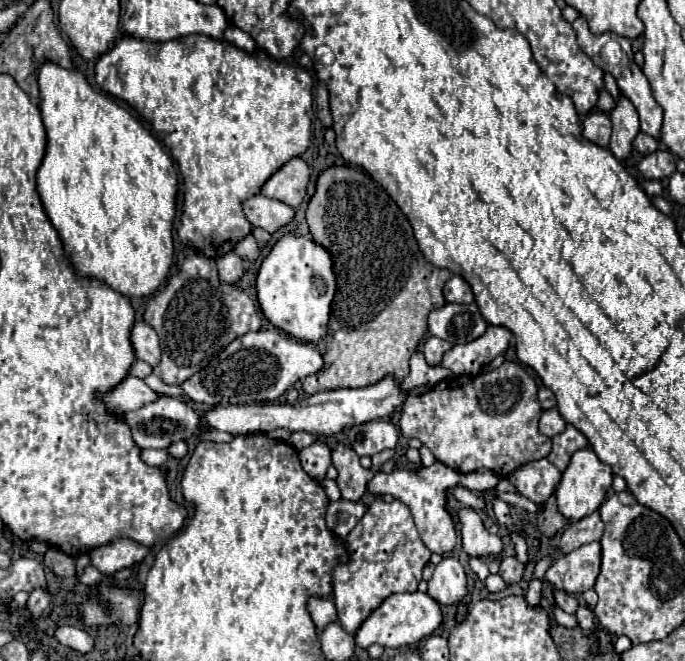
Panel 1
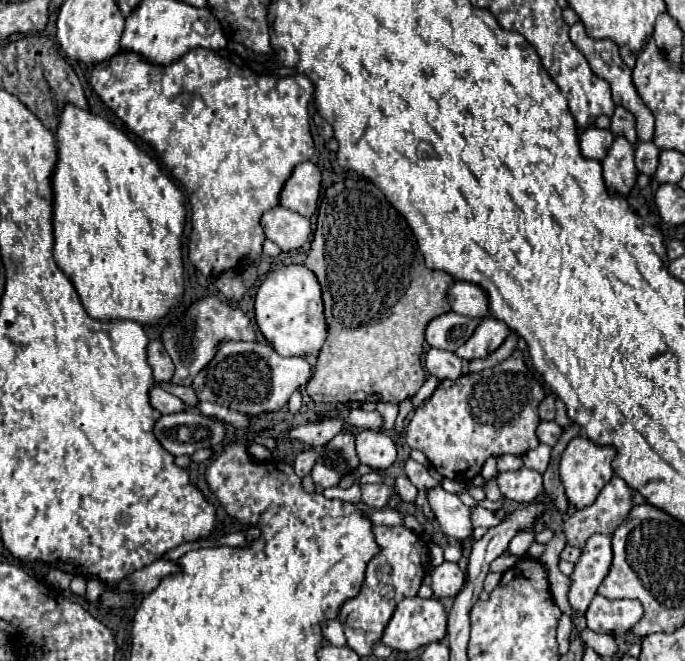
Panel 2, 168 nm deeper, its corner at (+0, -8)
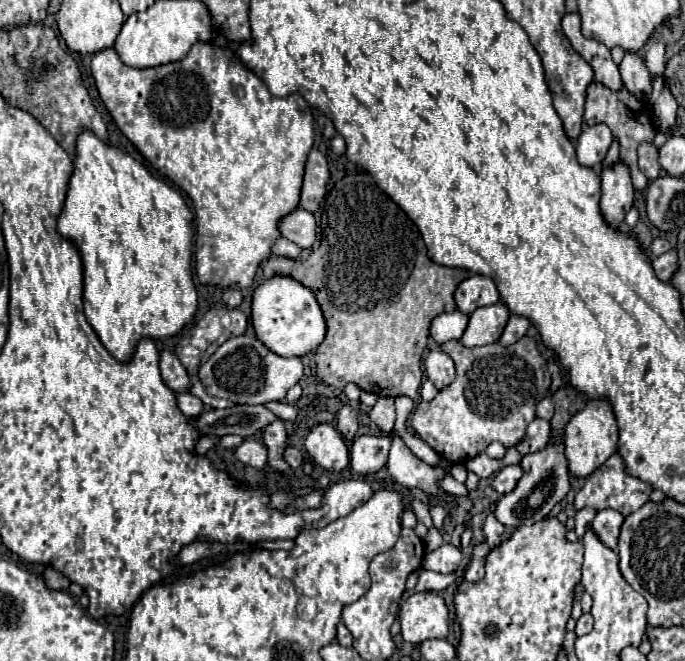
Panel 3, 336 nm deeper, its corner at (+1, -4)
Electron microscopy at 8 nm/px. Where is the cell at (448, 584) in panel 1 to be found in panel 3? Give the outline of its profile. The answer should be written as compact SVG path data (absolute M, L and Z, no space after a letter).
M444 543L424 557L422 567L436 573L454 573L462 561L462 553L452 543Z

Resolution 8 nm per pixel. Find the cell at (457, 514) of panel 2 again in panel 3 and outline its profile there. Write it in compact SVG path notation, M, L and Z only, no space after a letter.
M392 437L392 449L388 455L386 471L404 489L422 489L428 495L438 497L442 503L452 505L452 499L438 487L438 479L444 475L442 467L430 467L418 459L400 437Z

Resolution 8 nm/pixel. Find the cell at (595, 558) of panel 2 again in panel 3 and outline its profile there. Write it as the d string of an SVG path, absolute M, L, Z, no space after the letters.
M602 509L602 511L598 511L598 515L592 521L592 529L598 533L598 537L610 549L616 549L622 523L624 523L624 517L620 513L616 513L616 509Z

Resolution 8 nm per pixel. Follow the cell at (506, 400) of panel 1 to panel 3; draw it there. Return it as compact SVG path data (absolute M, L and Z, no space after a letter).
M522 337L520 341L516 341L516 343L508 345L508 347L504 347L504 345L500 345L500 343L492 343L492 345L480 345L480 347L476 347L476 349L468 349L468 347L460 345L460 341L446 341L446 343L440 345L440 349L444 349L444 351L452 357L452 361L454 361L454 365L456 365L456 379L454 379L452 385L444 387L432 401L422 401L422 403L414 409L414 415L412 415L412 427L414 427L414 431L416 431L440 457L444 457L444 459L450 461L450 463L458 463L458 461L460 461L460 463L466 463L468 459L472 459L472 457L476 457L478 453L482 453L492 441L500 441L500 443L506 445L506 447L514 447L514 445L524 437L528 423L536 417L534 411L536 411L536 403L538 403L538 393L542 391L542 397L548 397L548 395L550 395L550 373L548 373L548 369L546 369L546 359L542 357L542 353L540 353L540 349L538 349L536 339L534 339L534 337Z

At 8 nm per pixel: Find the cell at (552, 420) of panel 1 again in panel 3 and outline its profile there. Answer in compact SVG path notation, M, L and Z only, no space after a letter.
M536 417L536 419L528 425L526 435L524 435L524 439L516 445L516 449L518 449L518 453L526 455L526 453L534 453L534 451L542 449L548 441L550 441L550 423L544 421L544 419L540 419L540 417Z

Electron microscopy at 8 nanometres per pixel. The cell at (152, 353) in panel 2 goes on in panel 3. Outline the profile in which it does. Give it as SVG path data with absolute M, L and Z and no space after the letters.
M162 351L160 371L162 371L164 383L170 389L174 389L176 393L186 393L190 389L190 375L186 373L186 369L182 367L182 363L178 361L178 357L174 353Z

